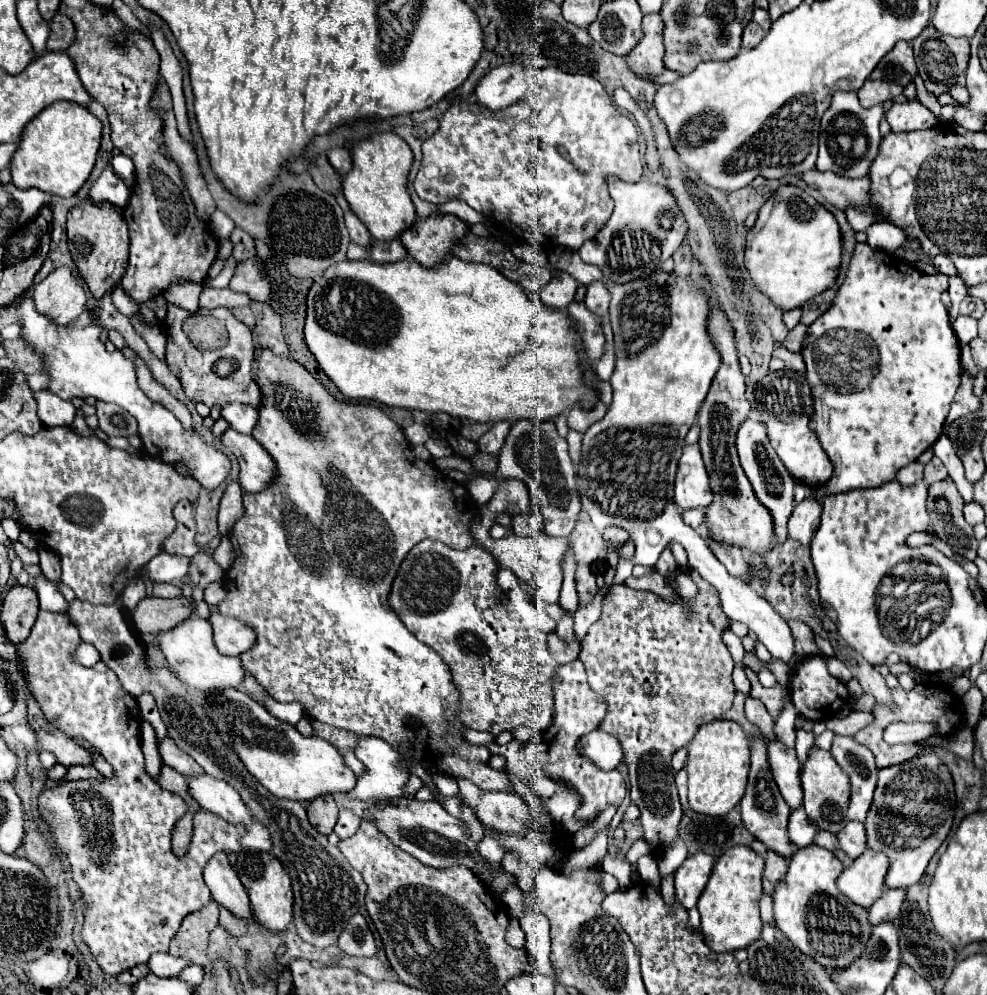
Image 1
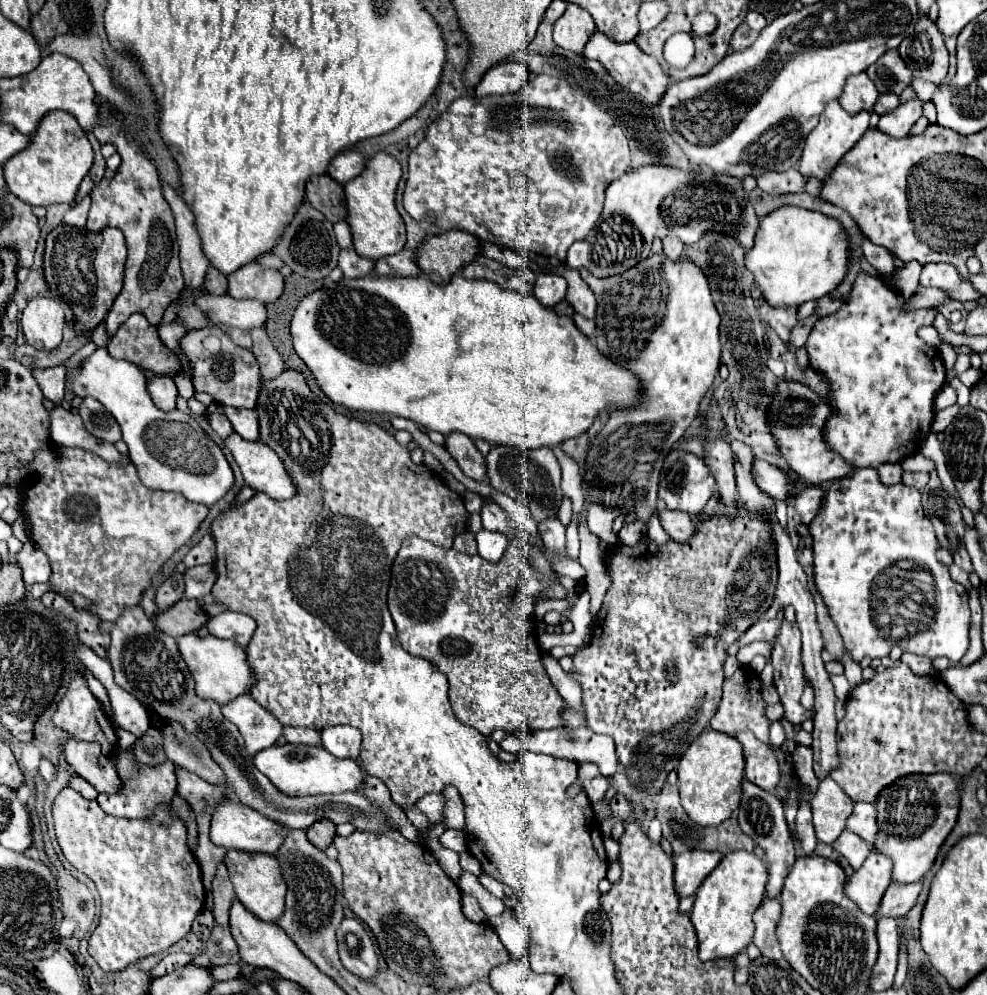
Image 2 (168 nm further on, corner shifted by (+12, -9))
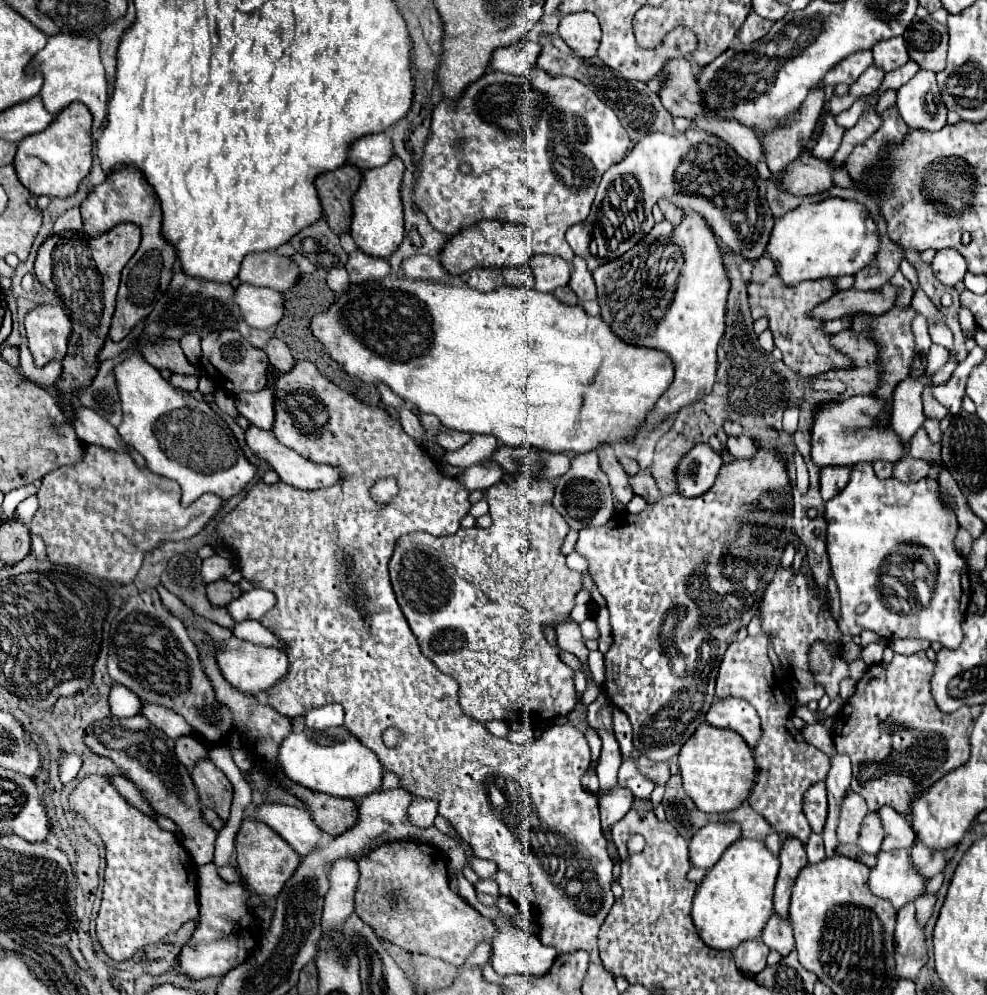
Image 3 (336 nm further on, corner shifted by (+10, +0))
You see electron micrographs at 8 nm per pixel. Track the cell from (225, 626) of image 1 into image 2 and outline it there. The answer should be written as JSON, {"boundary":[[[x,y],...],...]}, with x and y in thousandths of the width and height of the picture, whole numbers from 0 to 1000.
{"boundary":[[[227,614],[219,620],[215,620],[211,624],[211,634],[217,640],[223,642],[237,642],[243,648],[251,648],[257,632],[259,632],[259,624],[247,616],[235,616],[235,614]]]}

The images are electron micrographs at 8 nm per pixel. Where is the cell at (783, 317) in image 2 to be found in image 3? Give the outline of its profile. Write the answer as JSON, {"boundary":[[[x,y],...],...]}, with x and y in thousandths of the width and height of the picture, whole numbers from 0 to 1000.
{"boundary":[[[784,275],[780,277],[776,283],[760,283],[758,285],[758,297],[760,297],[760,316],[764,322],[768,322],[770,318],[778,318],[780,320],[780,334],[784,338],[784,346],[792,352],[794,358],[794,366],[800,368],[813,382],[819,382],[821,378],[833,374],[833,372],[841,372],[841,370],[857,370],[861,368],[859,362],[849,356],[845,350],[841,350],[837,336],[833,336],[829,330],[833,324],[821,322],[821,314],[827,306],[831,306],[833,302],[839,302],[845,295],[843,289],[845,281],[819,281],[813,283],[804,289],[792,285],[790,277]]]}

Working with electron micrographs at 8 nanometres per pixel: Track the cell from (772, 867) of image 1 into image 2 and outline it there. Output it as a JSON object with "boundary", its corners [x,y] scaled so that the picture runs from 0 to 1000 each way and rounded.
{"boundary":[[[774,904],[774,910],[764,918],[766,938],[762,948],[772,956],[774,962],[786,966],[792,964],[790,950],[786,946],[786,926],[790,926],[790,908],[788,904]]]}

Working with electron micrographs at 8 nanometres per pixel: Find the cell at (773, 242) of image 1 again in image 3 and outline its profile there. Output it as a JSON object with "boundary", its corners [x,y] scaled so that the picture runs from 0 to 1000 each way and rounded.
{"boundary":[[[841,199],[829,205],[817,203],[784,221],[776,253],[790,265],[790,277],[796,287],[829,279],[865,277],[888,257],[890,229],[867,201]]]}

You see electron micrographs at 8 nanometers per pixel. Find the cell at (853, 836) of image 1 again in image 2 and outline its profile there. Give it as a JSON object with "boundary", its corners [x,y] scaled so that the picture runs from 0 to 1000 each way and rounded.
{"boundary":[[[859,833],[853,835],[853,839],[843,847],[843,851],[853,861],[857,861],[865,873],[869,873],[877,865],[879,857],[881,857],[881,849],[873,841],[869,841],[867,837],[863,837]]]}

